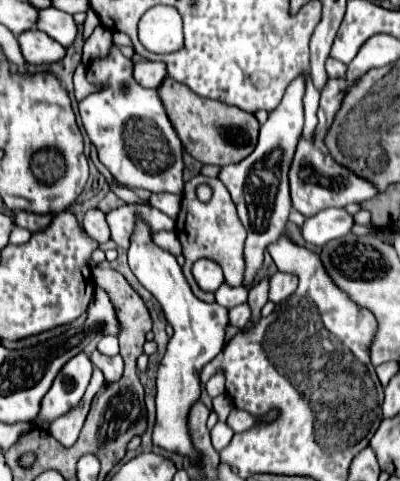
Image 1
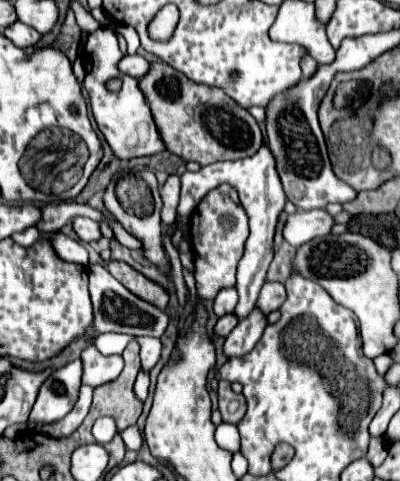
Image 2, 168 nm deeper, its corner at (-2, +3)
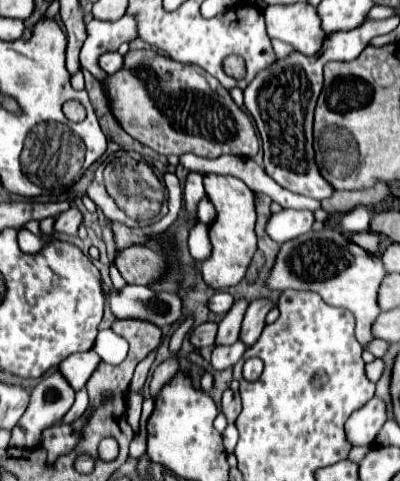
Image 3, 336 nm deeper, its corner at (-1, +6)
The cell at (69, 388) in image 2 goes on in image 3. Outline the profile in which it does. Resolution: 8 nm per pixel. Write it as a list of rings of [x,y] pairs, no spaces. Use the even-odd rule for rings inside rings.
[[[59,370],[45,376],[31,392],[31,402],[13,428],[11,446],[35,448],[41,442],[41,430],[57,424],[73,406],[75,390]]]

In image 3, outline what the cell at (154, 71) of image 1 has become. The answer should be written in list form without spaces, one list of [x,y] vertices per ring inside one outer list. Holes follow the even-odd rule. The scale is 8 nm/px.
[[[107,52],[103,54],[103,58],[99,58],[99,66],[103,66],[103,70],[107,70],[107,74],[115,74],[123,68],[125,58],[119,52]]]

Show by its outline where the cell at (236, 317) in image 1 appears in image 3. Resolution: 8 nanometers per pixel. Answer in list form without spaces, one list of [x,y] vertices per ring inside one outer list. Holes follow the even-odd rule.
[[[205,322],[199,324],[197,328],[193,328],[191,332],[191,342],[195,348],[203,348],[203,346],[213,346],[215,344],[215,336],[217,336],[217,322]]]

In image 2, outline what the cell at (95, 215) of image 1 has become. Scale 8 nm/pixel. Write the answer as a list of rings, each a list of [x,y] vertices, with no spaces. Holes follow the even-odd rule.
[[[74,217],[72,221],[72,227],[76,231],[76,235],[80,237],[80,241],[98,241],[102,235],[100,235],[100,229],[98,229],[98,223],[88,219],[88,217]]]

